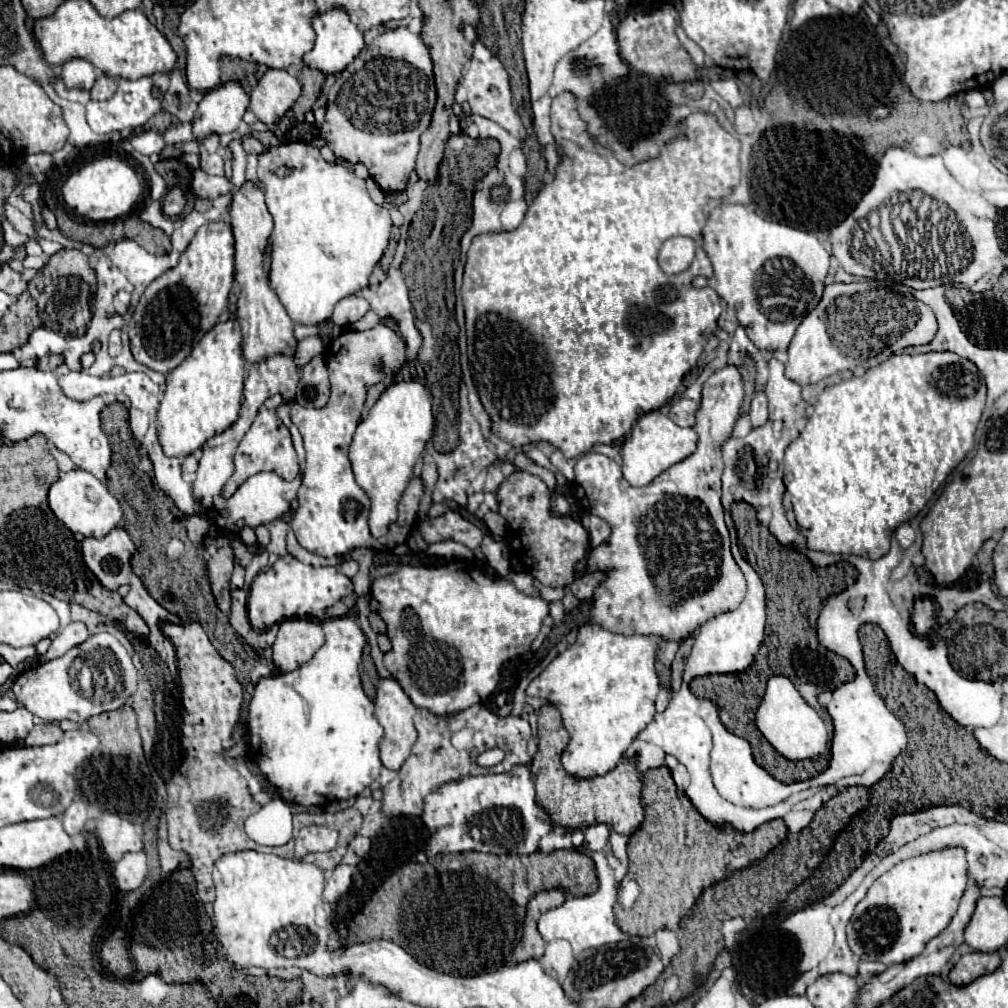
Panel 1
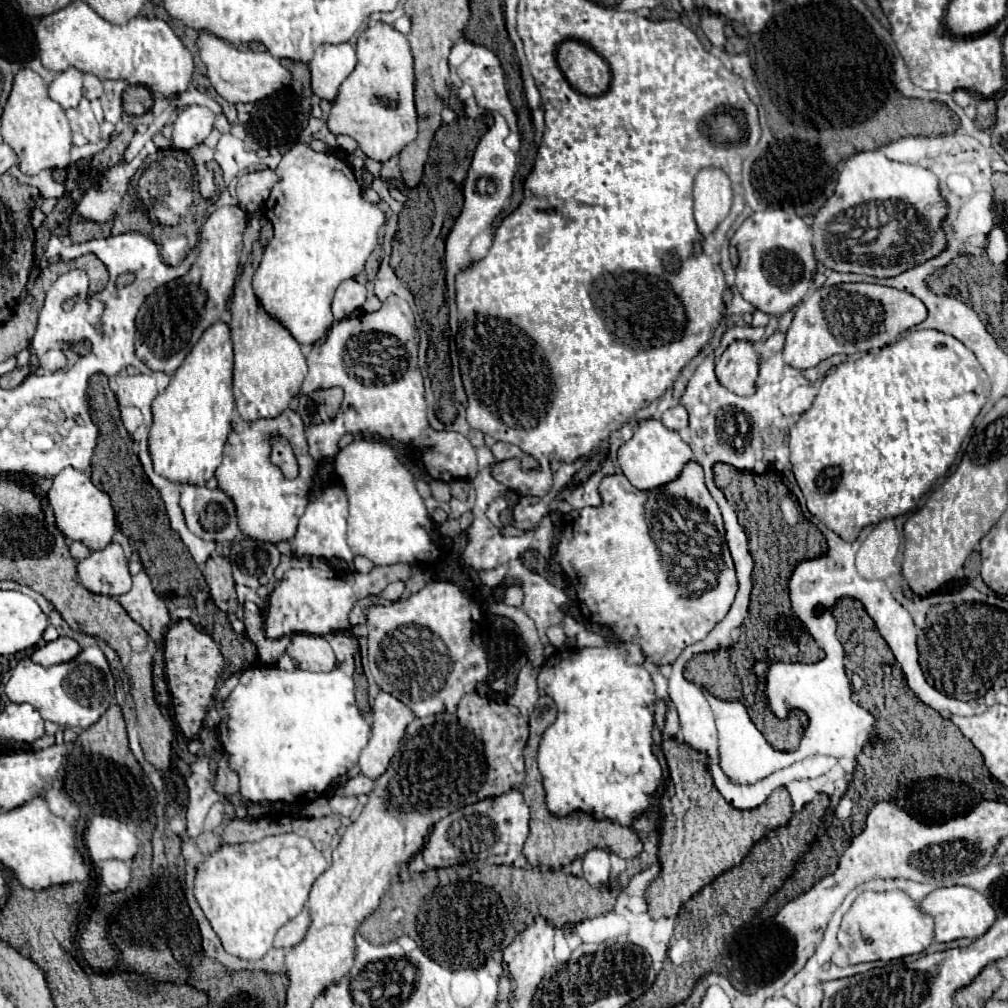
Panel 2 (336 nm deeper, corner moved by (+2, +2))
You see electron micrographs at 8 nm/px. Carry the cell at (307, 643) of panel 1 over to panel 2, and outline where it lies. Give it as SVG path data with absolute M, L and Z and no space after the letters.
M295 633L287 647L287 655L305 671L331 671L331 667L335 667L335 653L321 635Z

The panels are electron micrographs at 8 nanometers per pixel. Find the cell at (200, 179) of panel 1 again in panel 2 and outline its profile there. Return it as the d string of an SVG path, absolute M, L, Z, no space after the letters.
M271 169L247 173L237 181L237 199L245 211L259 211L267 201L269 189L275 183L275 173Z

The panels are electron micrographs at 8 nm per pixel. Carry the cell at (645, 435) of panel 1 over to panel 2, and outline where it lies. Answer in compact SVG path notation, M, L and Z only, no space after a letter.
M645 419L635 429L633 437L619 449L619 467L623 475L631 481L637 489L653 489L673 481L687 461L691 461L693 451L691 447L679 437L677 431L667 429L659 419Z

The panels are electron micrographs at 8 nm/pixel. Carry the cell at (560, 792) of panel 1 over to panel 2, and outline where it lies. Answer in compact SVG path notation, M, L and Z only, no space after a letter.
M541 695L535 711L529 715L529 727L531 727L531 735L525 747L525 783L521 787L523 797L527 799L527 805L531 807L531 829L529 829L529 837L525 841L525 857L527 861L535 867L535 865L551 865L555 869L561 869L563 865L571 863L577 857L583 857L589 849L593 847L603 847L607 851L613 851L615 855L623 857L623 859L633 859L643 851L643 843L639 839L639 835L631 829L631 827L623 827L611 819L597 819L591 813L583 813L583 811L573 811L565 817L555 815L547 809L545 803L545 789L541 783L541 773L537 769L537 747L539 741L545 733L545 729L555 721L557 709L555 703L549 695Z

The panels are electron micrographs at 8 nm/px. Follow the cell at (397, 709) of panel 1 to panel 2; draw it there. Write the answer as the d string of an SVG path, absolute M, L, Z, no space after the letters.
M379 691L379 695L375 697L375 703L373 703L373 733L371 733L371 739L369 739L369 745L363 749L361 757L359 757L359 767L361 767L361 773L369 779L377 779L379 775L383 775L389 767L389 761L391 757L395 755L395 751L399 749L399 743L405 735L405 727L415 719L413 711L401 703L399 699L395 699L393 695L385 693L385 691Z

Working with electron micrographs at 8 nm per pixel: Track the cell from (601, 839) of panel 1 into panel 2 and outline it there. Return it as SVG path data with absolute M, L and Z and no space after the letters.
M591 849L583 855L583 877L591 887L603 887L609 881L609 851Z

